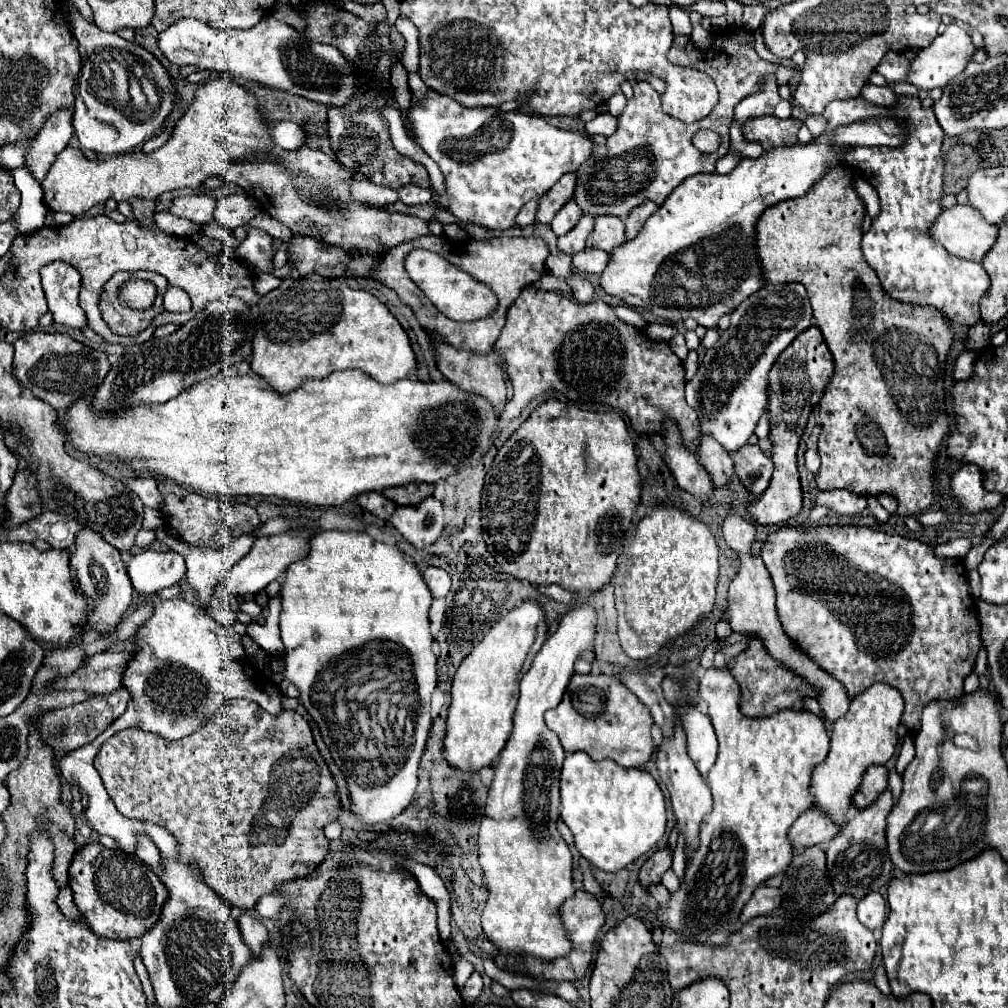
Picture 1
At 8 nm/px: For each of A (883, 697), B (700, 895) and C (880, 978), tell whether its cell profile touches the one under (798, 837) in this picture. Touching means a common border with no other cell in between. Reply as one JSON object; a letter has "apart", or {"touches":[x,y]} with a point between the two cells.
{"A":{"touches":[828,815]},"B":{"touches":[793,823]},"C":"apart"}

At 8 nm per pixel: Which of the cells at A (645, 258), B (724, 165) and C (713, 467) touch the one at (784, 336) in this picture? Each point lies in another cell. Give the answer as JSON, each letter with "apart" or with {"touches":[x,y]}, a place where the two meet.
{"A":{"touches":[747,297]},"B":"apart","C":{"touches":[717,441]}}

